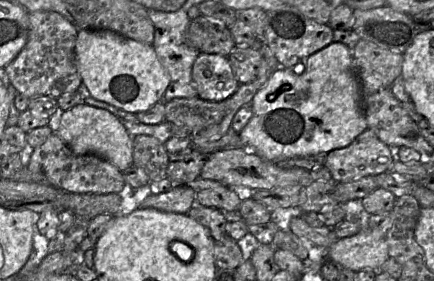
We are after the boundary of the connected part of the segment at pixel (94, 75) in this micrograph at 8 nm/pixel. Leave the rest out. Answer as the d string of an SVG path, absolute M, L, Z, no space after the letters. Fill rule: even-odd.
M78 30L75 60L82 84L90 96L131 113L162 101L170 77L151 45L108 30Z

